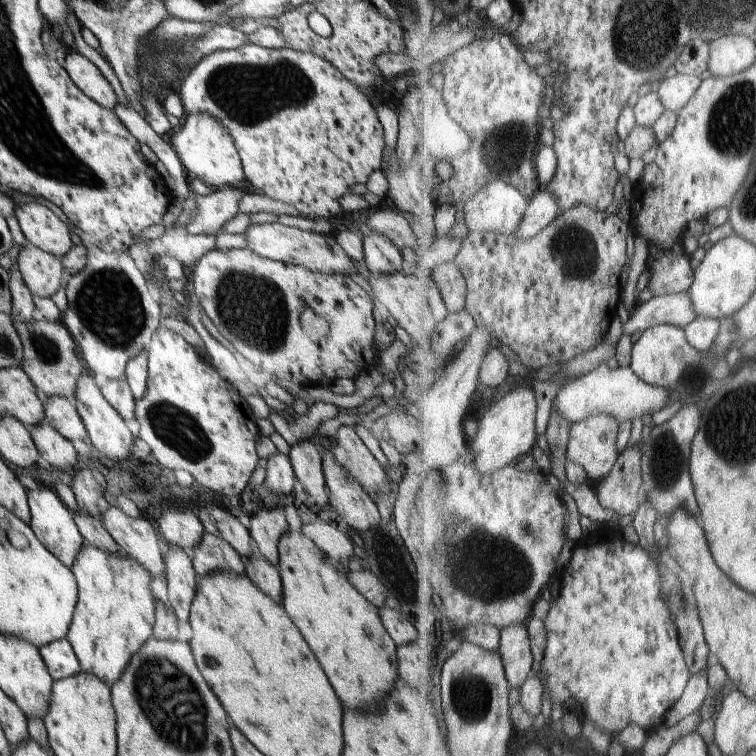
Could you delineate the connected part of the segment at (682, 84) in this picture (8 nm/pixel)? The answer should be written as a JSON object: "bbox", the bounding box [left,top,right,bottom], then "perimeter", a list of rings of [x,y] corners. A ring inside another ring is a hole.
{"bbox":[659,72,704,112],"perimeter":[[[678,72],[675,77],[666,78],[661,83],[659,93],[668,109],[680,112],[692,102],[704,81],[699,76]]]}

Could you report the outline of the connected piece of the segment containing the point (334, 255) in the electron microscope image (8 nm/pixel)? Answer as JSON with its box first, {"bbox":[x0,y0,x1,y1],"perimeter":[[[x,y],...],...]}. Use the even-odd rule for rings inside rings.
{"bbox":[245,223,358,275],"perimeter":[[[278,223],[249,226],[245,234],[246,247],[250,249],[250,252],[254,252],[258,256],[284,263],[294,263],[308,270],[320,272],[320,274],[349,275],[358,271],[356,263],[340,248],[340,244],[338,244],[334,234],[302,231],[302,229]]]}

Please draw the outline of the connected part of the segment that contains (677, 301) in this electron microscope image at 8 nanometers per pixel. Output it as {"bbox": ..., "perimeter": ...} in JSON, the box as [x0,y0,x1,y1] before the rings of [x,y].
{"bbox":[624,291,700,334],"perimeter":[[[690,291],[654,296],[647,303],[638,305],[631,315],[625,316],[624,334],[643,334],[649,328],[668,323],[687,329],[698,318],[700,312],[696,310]]]}

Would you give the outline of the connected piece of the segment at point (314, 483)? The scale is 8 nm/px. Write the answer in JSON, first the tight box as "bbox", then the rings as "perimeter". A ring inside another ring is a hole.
{"bbox":[289,439,328,506],"perimeter":[[[304,439],[293,444],[289,450],[289,460],[294,470],[295,478],[300,480],[305,494],[308,494],[316,506],[328,506],[326,480],[323,472],[321,452],[316,447],[315,439]]]}

